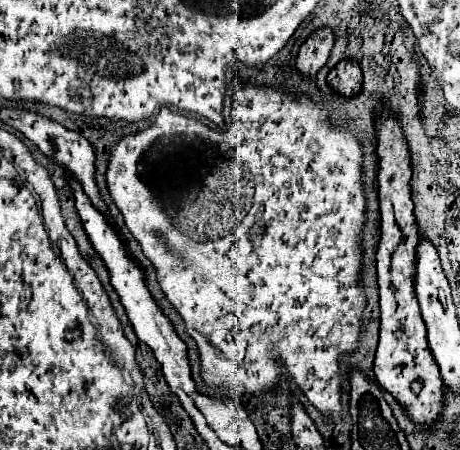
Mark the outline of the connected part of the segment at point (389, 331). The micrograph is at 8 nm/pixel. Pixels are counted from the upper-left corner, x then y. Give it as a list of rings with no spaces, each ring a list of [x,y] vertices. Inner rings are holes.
[[[385,109],[379,111],[379,209],[381,209],[381,241],[377,251],[379,275],[379,305],[381,305],[381,335],[373,363],[377,383],[389,391],[417,425],[431,425],[441,413],[443,383],[439,365],[427,347],[425,323],[421,319],[419,303],[415,299],[415,247],[419,241],[417,223],[413,217],[413,201],[409,191],[411,163],[403,133]]]

